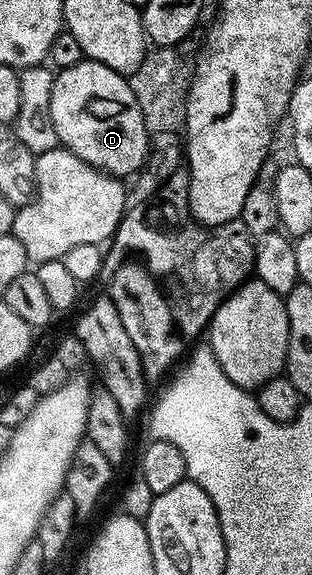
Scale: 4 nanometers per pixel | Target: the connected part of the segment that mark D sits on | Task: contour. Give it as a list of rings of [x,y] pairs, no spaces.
[[[84,58],[77,66],[64,68],[56,75],[51,113],[60,145],[89,166],[120,178],[130,177],[143,167],[149,151],[149,133],[128,77]]]

